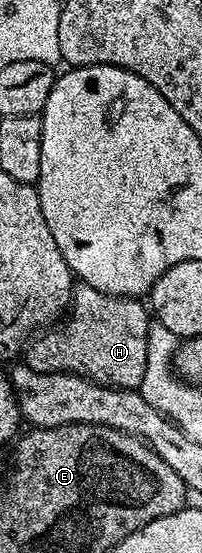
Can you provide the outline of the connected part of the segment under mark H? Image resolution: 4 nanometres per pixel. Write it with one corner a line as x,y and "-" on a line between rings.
77,281
64,327
33,337
23,351
23,364
38,373
76,374
98,385
139,391
142,376
146,376
150,321
149,307
142,303
140,298
119,298

